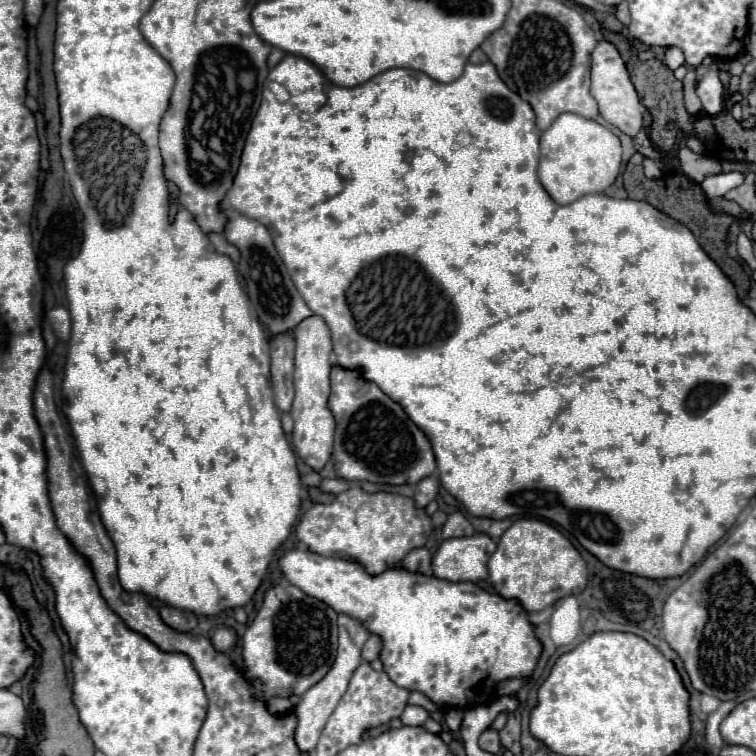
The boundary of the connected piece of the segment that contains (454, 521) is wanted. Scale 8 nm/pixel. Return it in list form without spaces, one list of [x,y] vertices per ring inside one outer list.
[[[454,511],[452,515],[448,515],[442,527],[442,537],[452,539],[452,537],[464,537],[464,535],[474,535],[474,527],[460,511]]]

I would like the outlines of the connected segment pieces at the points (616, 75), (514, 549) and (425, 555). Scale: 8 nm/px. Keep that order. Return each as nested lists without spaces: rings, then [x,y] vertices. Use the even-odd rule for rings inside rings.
[[[600,41],[592,53],[592,95],[598,101],[600,115],[604,117],[604,121],[618,127],[628,137],[638,135],[638,131],[642,129],[644,105],[638,99],[638,93],[630,81],[630,75],[618,49],[608,41]]]
[[[519,518],[504,531],[504,535],[498,541],[498,549],[488,561],[488,571],[490,571],[490,581],[496,589],[496,593],[504,599],[516,599],[524,611],[534,613],[540,609],[546,609],[548,605],[554,605],[560,597],[568,595],[578,595],[584,591],[588,583],[588,569],[578,553],[578,549],[552,525],[542,519]]]
[[[414,549],[412,553],[408,553],[408,557],[404,557],[402,561],[402,569],[410,571],[410,573],[422,573],[422,575],[432,575],[432,555],[428,549]]]

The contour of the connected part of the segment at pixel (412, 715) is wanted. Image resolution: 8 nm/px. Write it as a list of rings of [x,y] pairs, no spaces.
[[[408,705],[402,713],[402,723],[404,725],[422,725],[422,721],[428,719],[428,711],[422,709],[422,707],[414,707],[414,705]]]

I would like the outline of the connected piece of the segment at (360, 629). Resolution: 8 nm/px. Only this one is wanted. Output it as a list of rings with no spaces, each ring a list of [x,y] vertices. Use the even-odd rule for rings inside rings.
[[[340,615],[338,617],[338,637],[340,637],[340,645],[338,645],[338,655],[336,655],[336,661],[334,661],[332,669],[328,671],[324,681],[316,683],[312,689],[308,689],[308,693],[304,693],[302,699],[292,709],[292,713],[298,719],[294,741],[296,741],[296,745],[298,745],[298,749],[302,753],[314,751],[314,747],[318,743],[318,737],[320,737],[328,717],[332,715],[332,709],[336,709],[340,697],[346,693],[346,687],[348,687],[348,681],[350,681],[352,673],[356,671],[356,667],[362,661],[360,651],[362,651],[362,645],[366,643],[366,639],[370,637],[370,633],[368,633],[368,629],[358,619],[354,619],[350,615]]]

